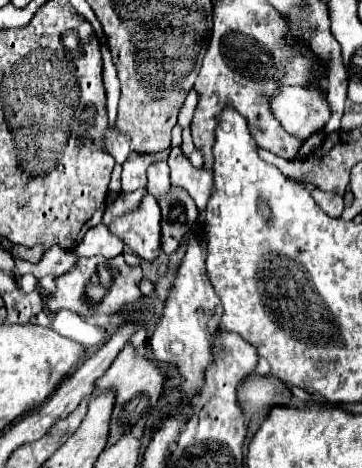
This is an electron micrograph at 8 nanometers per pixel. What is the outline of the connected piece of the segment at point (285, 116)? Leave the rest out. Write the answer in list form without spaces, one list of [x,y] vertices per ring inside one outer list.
[[[281,87],[269,95],[269,109],[281,127],[299,139],[309,139],[329,121],[327,99],[315,89]]]

